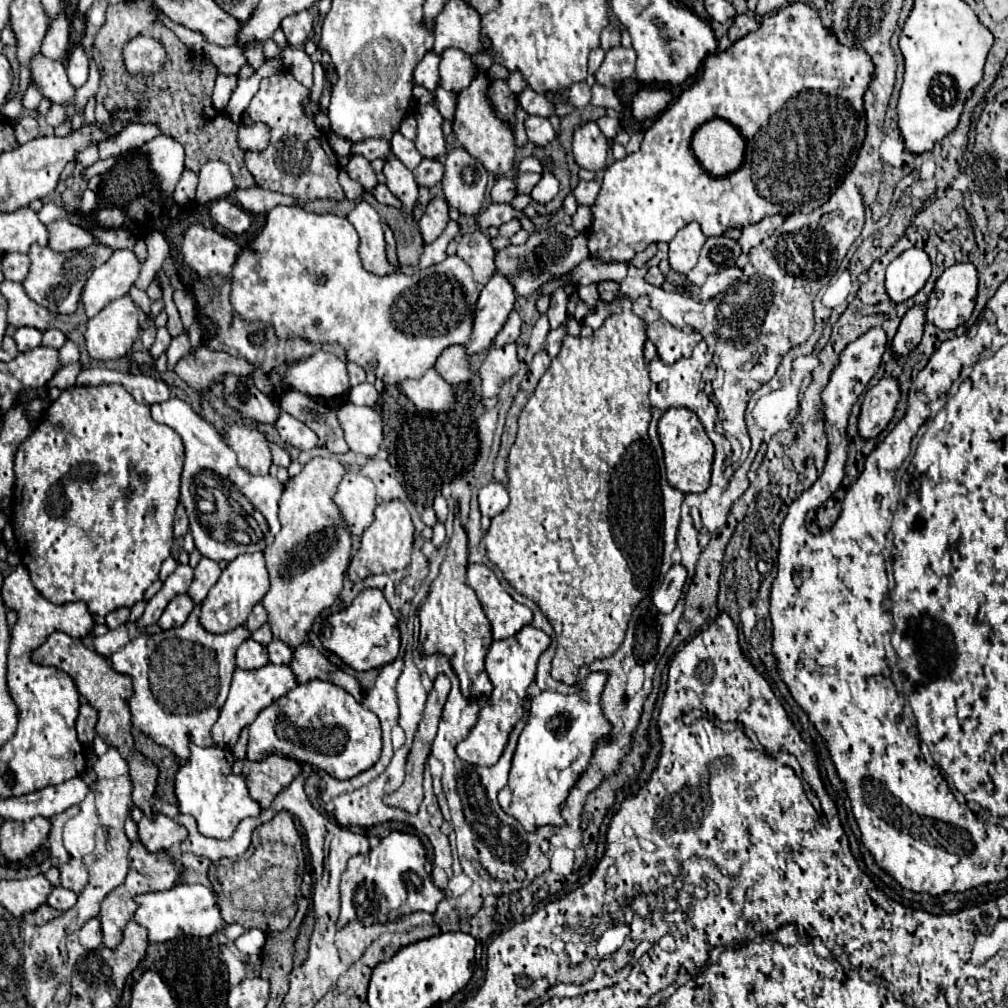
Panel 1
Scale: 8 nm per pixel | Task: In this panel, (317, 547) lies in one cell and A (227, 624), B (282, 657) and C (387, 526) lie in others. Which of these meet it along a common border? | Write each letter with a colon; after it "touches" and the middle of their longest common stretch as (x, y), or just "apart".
A: touches (266, 574)
B: touches (283, 642)
C: touches (347, 566)

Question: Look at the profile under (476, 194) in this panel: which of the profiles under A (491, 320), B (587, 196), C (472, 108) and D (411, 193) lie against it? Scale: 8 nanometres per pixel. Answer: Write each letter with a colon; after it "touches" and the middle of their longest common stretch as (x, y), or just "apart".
A: apart
B: apart
C: touches (475, 158)
D: apart

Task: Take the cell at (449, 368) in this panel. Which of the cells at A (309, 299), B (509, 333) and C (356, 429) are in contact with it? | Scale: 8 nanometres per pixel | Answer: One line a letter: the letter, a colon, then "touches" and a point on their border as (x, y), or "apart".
A: touches (445, 349)
B: apart
C: apart

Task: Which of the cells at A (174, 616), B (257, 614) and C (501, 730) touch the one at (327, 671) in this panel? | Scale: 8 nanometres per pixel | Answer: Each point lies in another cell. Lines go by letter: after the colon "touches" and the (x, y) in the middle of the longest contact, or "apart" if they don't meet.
A: apart
B: apart
C: apart

